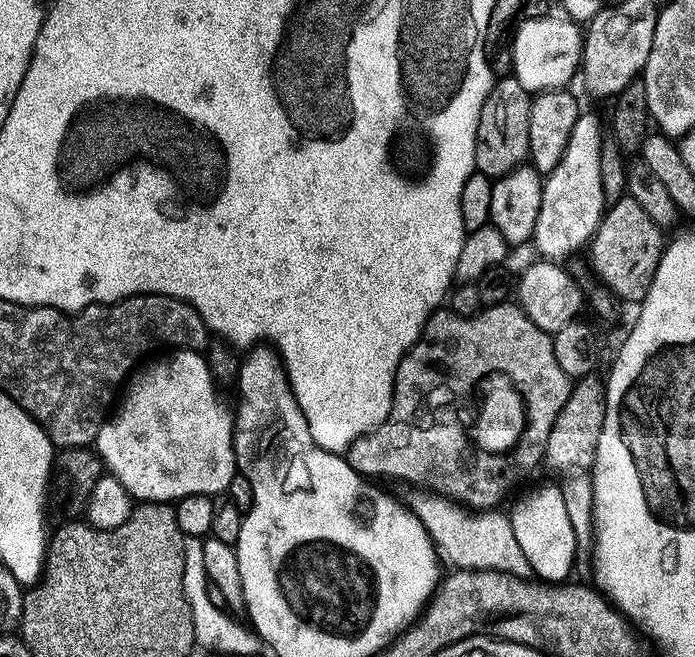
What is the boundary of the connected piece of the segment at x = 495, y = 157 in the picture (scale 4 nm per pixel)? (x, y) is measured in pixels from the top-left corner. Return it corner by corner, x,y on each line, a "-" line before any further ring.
511,74
493,83
490,94
482,106
482,114
478,118
478,134
474,146
476,171
493,178
504,176
529,159
532,99
522,86
522,82
518,82

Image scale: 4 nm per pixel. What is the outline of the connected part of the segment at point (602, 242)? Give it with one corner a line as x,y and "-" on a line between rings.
625,194
618,202
607,205
586,253
596,271
596,280
601,285
621,301
639,301
648,293
648,284
656,273
665,243
665,233
654,222
650,222
650,214
646,214
646,210
642,210
642,206
638,206
632,196

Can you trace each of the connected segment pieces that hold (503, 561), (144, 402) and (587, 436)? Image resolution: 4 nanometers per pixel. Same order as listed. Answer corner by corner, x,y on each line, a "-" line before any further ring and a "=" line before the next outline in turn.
420,488
406,491
405,505
427,531
437,561
442,566
457,571
504,572
527,580
533,577
530,562
514,536
511,517
505,511
495,508
469,512
447,496
438,496
=
172,350
167,354
160,354
156,361
149,366
145,372
137,371
131,377
130,385
132,389
128,392
128,397
124,400
124,405
120,408
117,416
109,415
104,421
104,425
98,430
94,441
95,451
103,467
111,475
115,476
118,482
127,490
128,495
136,502
179,502
185,496
212,496
220,492
223,488
228,488
232,484
232,475
237,475
236,451
232,449
232,438
234,435
234,412
231,407
227,408
222,401
216,397
217,381
214,379
212,369
207,359
203,360
200,352
190,352
187,350
=
589,372
575,381
565,406
560,408
559,416
551,428
545,465
560,472
586,472
595,465
598,438
605,420
605,387
603,377
595,372

